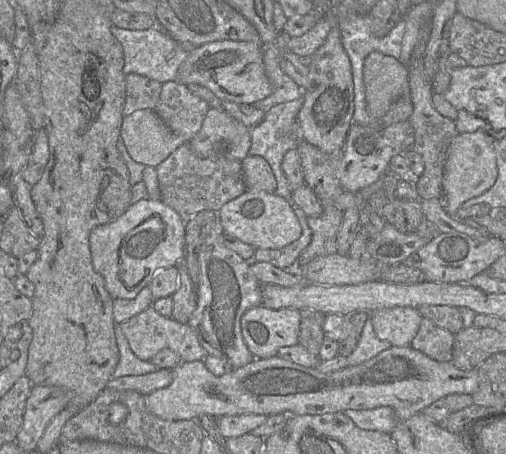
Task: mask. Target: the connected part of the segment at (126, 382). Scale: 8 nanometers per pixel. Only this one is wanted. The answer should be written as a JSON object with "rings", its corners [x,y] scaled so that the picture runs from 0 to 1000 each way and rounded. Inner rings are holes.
{"rings":[[[312,813],[306,819],[287,826],[221,833],[209,855],[231,861],[267,861],[283,870],[292,870],[334,850],[340,837],[338,815]]]}

